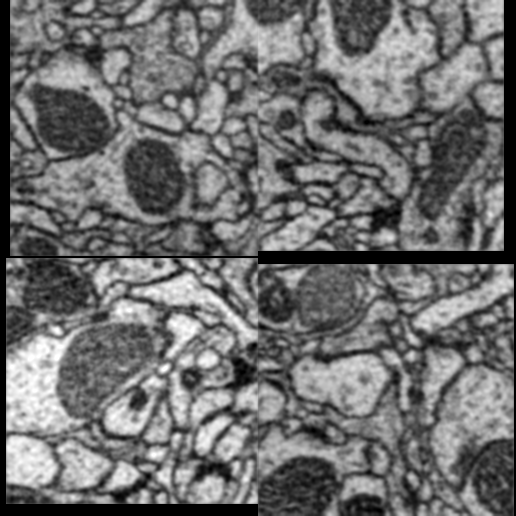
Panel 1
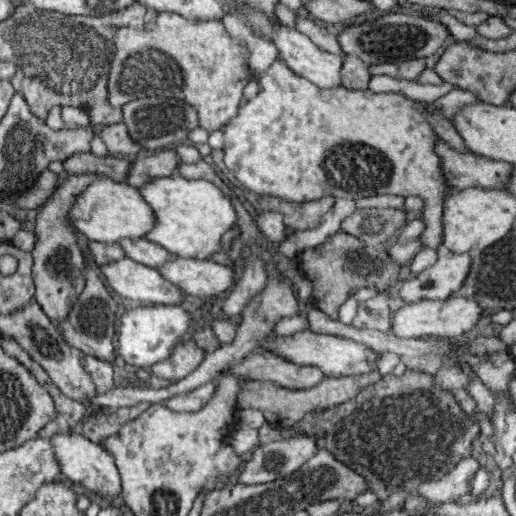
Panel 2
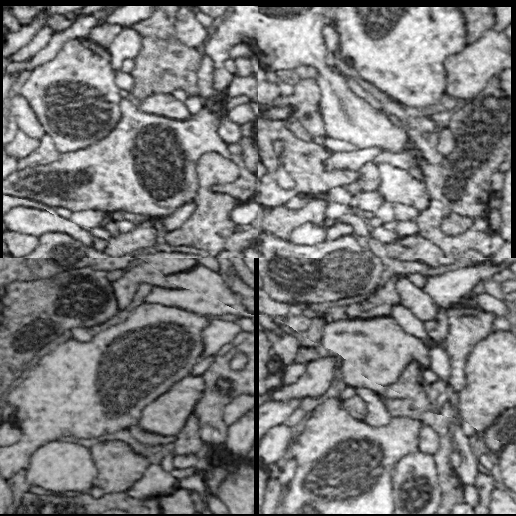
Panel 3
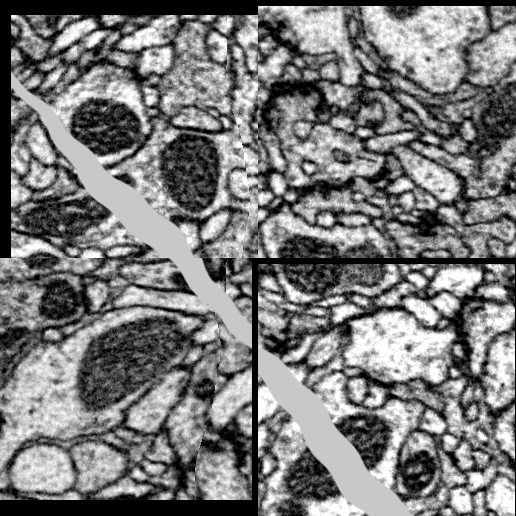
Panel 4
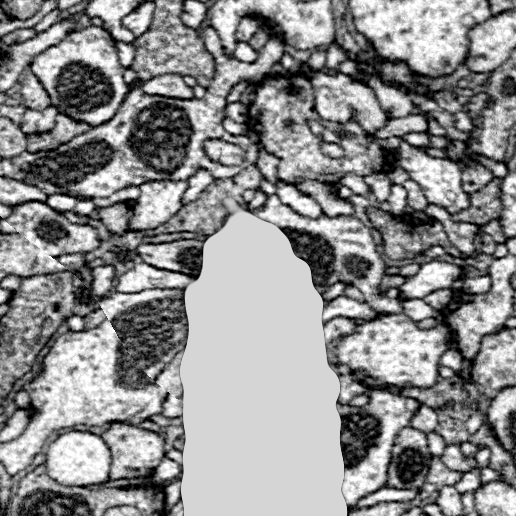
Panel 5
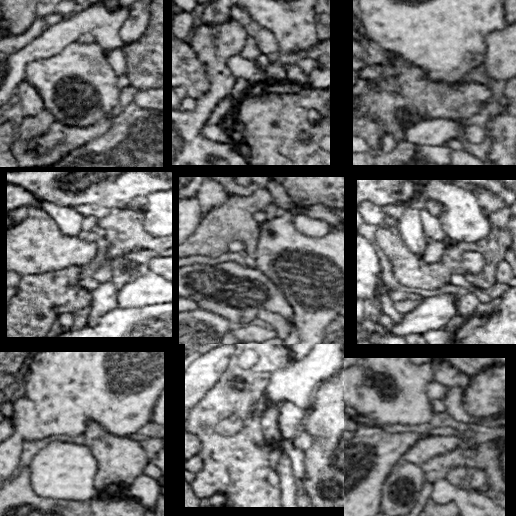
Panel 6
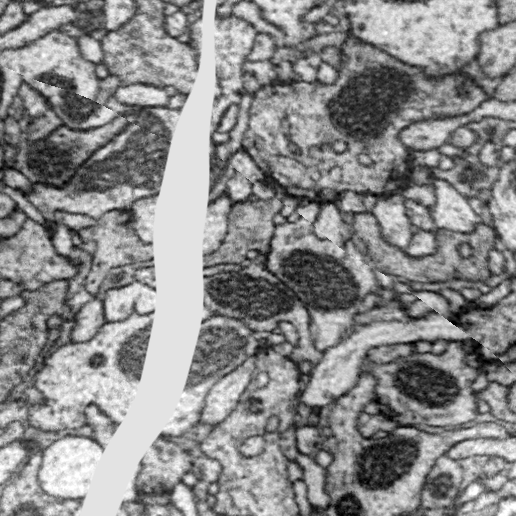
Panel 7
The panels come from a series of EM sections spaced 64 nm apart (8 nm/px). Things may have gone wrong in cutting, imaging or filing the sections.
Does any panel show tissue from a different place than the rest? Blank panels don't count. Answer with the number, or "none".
2

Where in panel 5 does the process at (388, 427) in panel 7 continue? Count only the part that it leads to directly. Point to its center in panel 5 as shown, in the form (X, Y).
(349, 386)

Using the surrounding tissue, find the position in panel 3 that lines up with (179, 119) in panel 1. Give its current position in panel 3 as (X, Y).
(186, 108)

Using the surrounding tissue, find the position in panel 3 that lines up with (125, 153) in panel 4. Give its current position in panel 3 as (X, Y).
(96, 136)

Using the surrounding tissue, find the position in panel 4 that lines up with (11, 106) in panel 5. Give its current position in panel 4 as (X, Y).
(19, 156)

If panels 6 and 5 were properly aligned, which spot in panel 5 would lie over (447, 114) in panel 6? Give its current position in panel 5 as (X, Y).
(436, 103)

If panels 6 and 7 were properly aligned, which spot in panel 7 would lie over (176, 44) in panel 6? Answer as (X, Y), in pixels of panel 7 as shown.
(169, 43)

